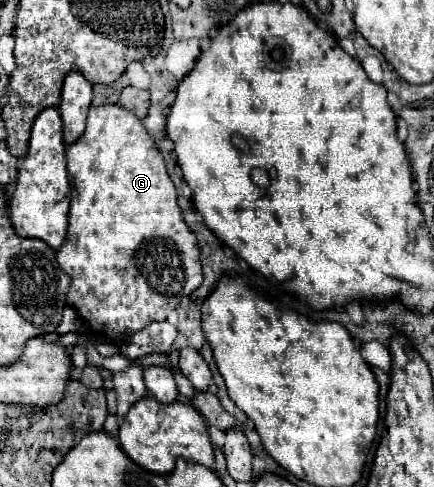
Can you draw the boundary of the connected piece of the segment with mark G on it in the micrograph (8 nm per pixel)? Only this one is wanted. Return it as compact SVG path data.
M117 104L93 106L89 110L85 134L75 144L67 146L67 170L73 184L69 232L65 244L57 252L61 270L71 276L67 304L77 308L89 332L99 340L127 340L151 322L167 320L181 298L191 296L191 292L201 286L203 272L197 238L183 220L175 184L167 174L165 160L155 140L133 112Z

